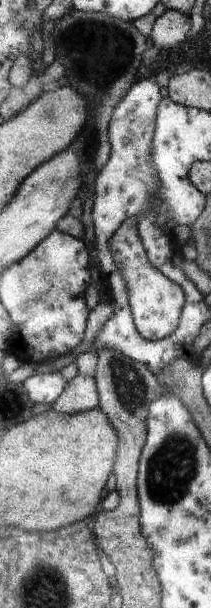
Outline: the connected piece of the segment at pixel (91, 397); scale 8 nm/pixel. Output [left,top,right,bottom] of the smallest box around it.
[53,373,100,413]

